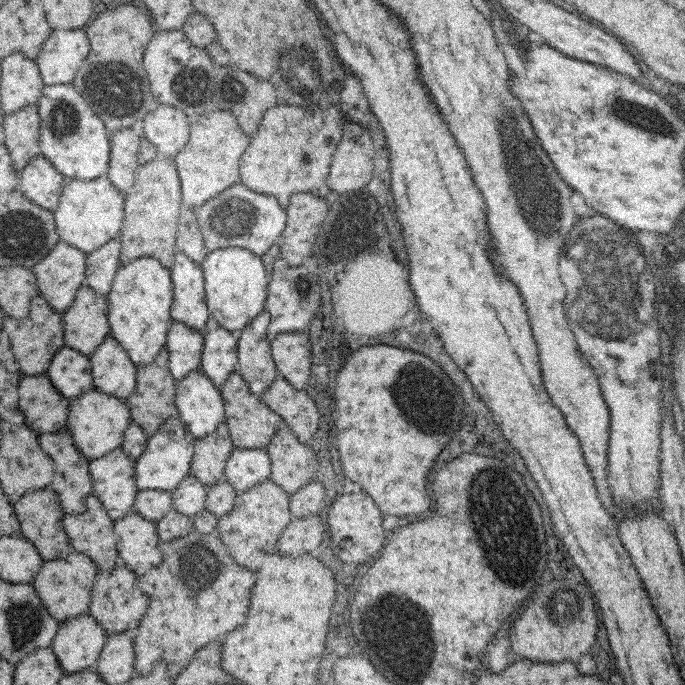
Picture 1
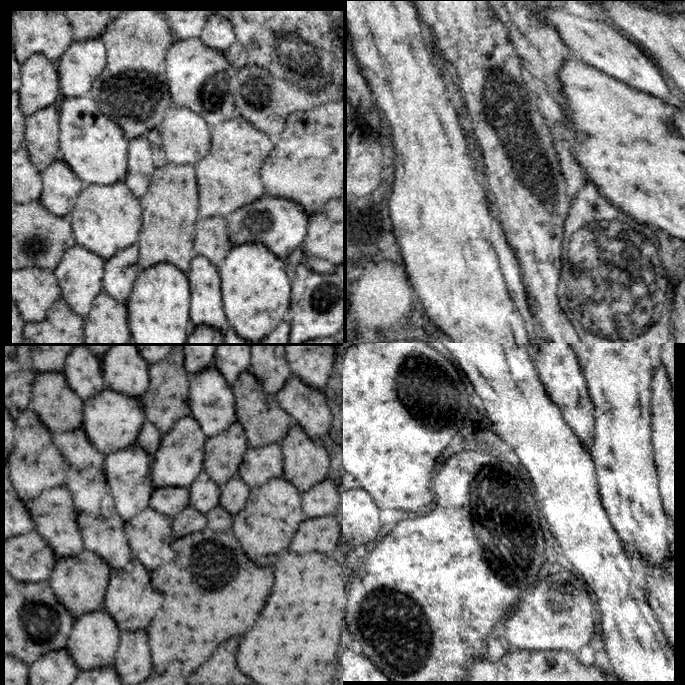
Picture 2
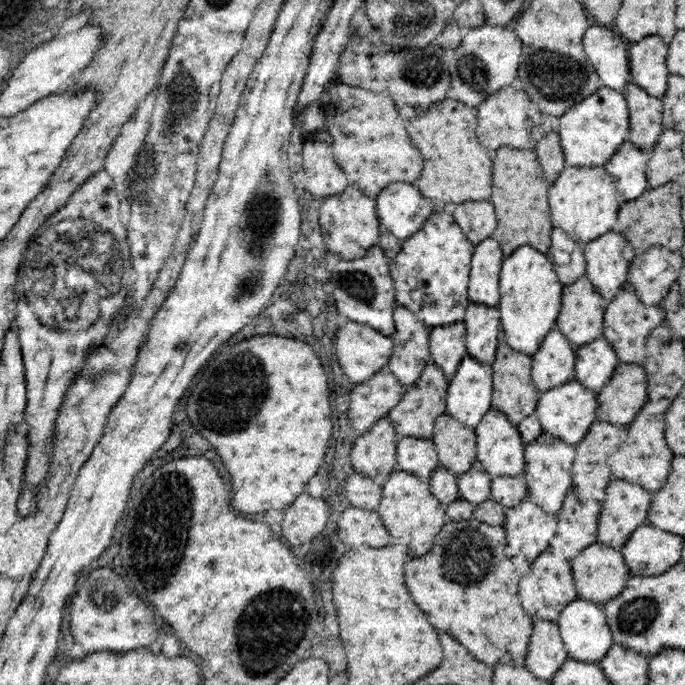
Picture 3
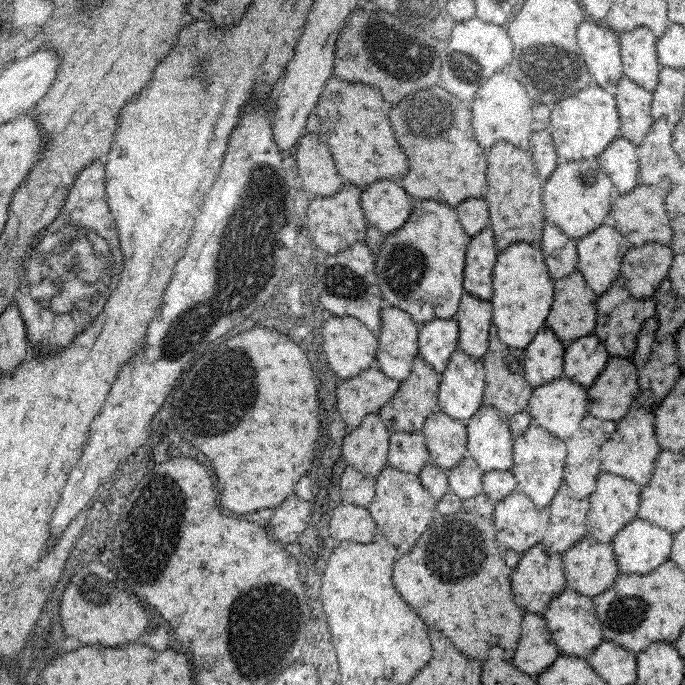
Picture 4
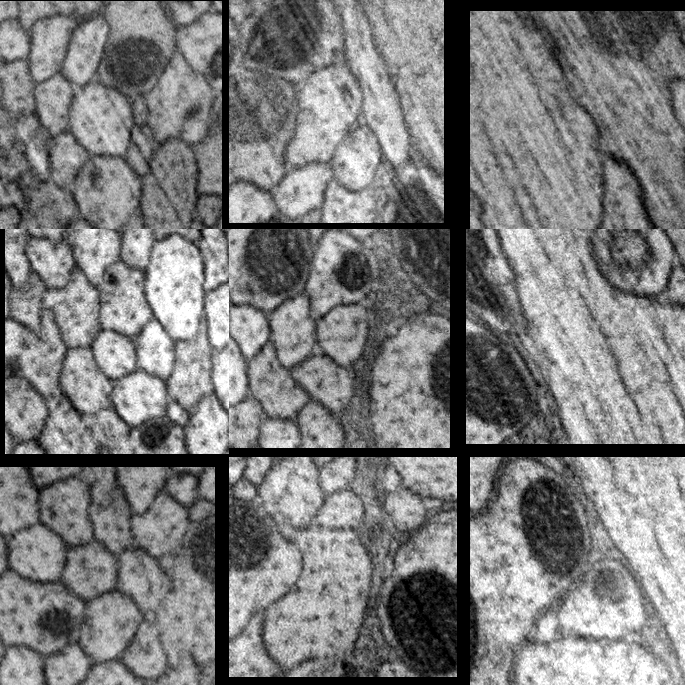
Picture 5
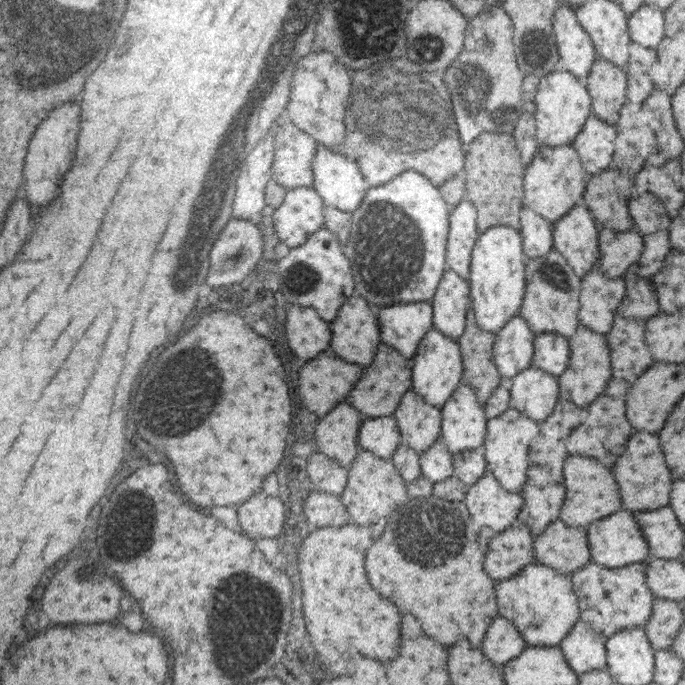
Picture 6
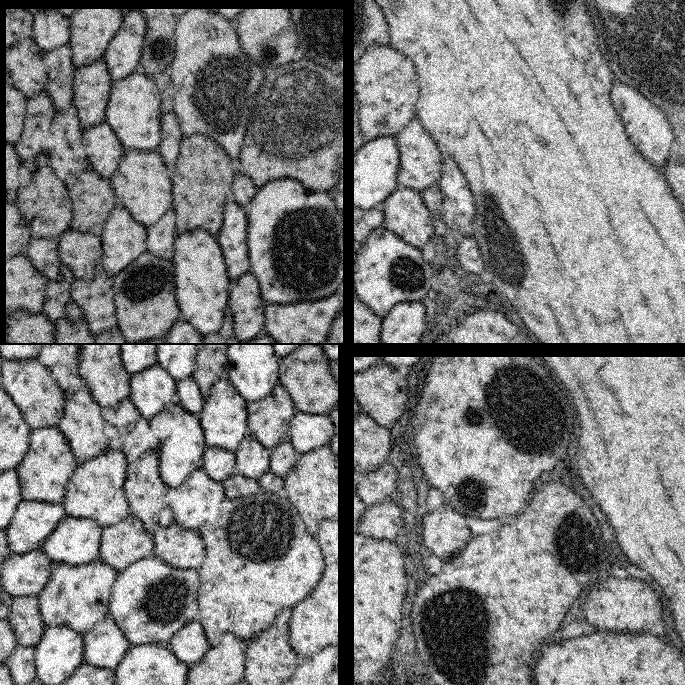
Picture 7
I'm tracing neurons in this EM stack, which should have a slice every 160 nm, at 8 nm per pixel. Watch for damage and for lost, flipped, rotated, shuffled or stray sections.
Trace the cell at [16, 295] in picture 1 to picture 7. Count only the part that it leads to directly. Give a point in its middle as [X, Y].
[80, 251]

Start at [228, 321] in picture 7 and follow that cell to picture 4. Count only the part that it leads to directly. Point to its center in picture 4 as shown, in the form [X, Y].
[507, 390]

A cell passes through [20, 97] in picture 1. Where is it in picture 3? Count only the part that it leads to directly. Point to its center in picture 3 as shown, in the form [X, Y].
[648, 58]

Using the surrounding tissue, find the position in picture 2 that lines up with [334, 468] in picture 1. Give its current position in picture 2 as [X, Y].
[338, 471]

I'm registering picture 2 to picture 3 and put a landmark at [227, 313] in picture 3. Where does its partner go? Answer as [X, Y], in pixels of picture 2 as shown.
[461, 313]

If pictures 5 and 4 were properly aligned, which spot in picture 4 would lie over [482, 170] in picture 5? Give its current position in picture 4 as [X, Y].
[215, 160]

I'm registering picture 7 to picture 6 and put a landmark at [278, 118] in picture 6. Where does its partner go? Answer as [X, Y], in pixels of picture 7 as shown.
[417, 118]

